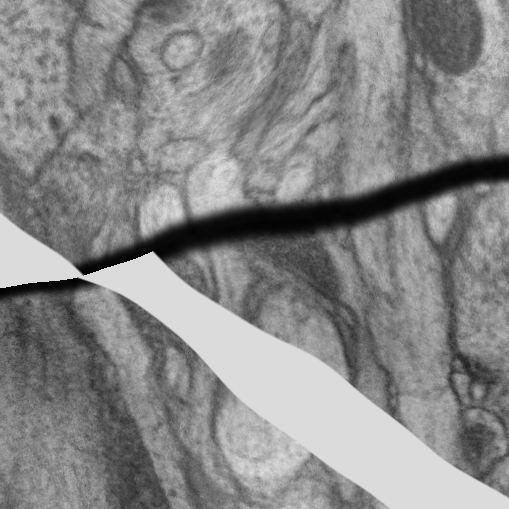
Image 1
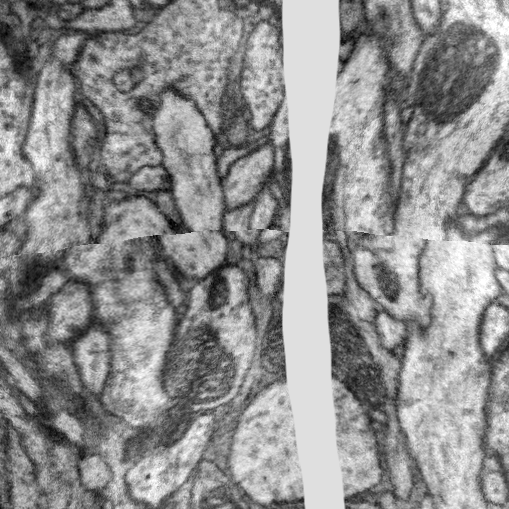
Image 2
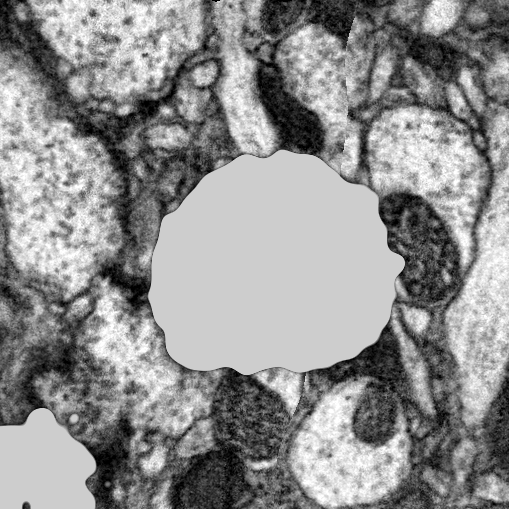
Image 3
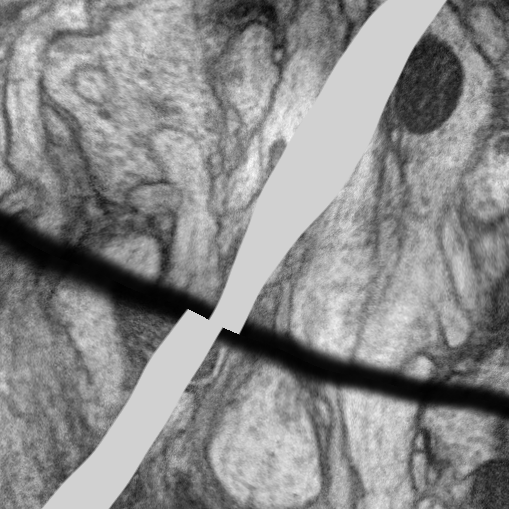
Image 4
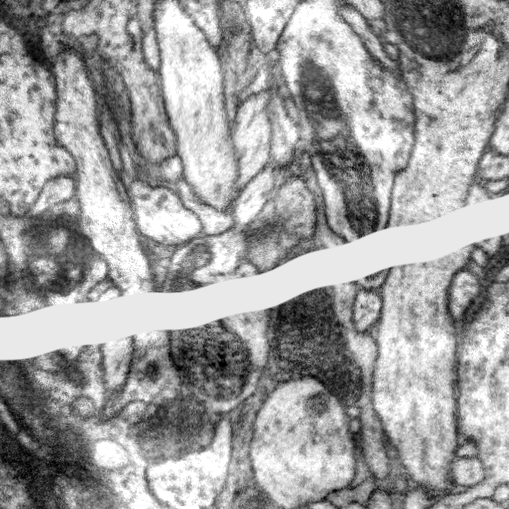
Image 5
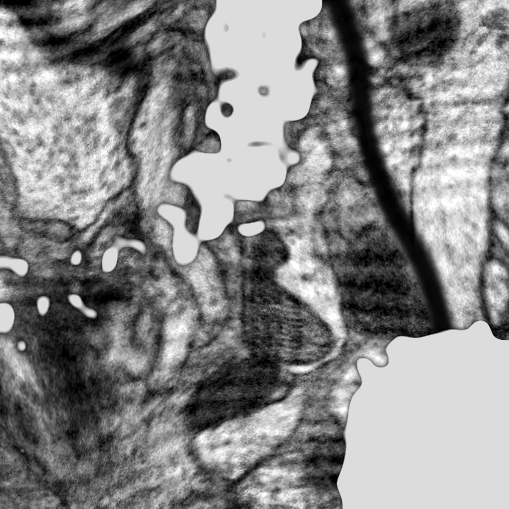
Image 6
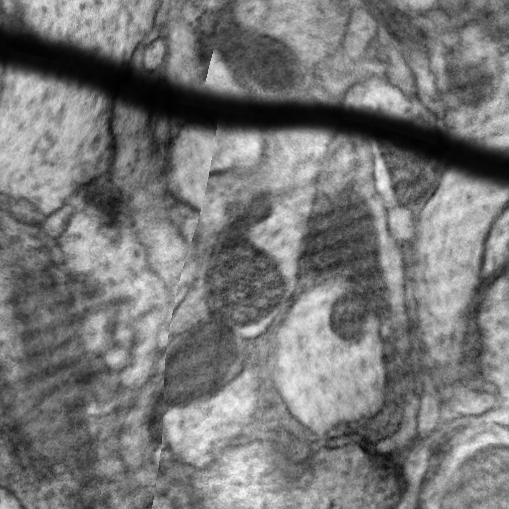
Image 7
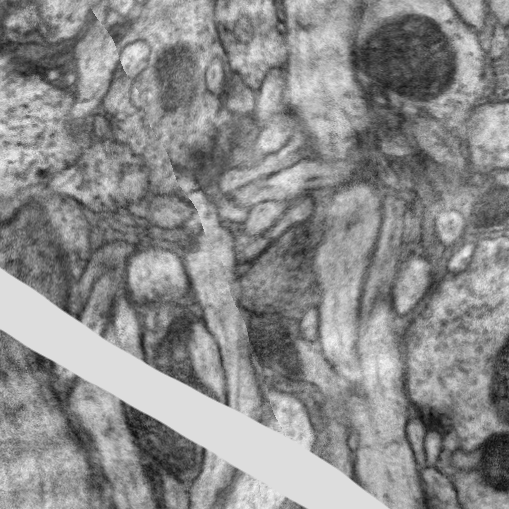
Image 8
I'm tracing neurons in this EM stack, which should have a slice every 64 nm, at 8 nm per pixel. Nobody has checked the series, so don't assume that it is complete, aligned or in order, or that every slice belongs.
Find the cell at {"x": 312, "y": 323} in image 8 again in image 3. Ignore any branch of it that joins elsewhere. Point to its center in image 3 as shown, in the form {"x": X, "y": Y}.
{"x": 418, "y": 321}

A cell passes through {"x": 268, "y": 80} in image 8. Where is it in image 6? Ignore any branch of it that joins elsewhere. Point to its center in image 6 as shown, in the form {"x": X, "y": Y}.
{"x": 313, "y": 154}

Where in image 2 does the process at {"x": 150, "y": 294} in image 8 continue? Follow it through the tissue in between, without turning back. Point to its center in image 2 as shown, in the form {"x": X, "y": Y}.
{"x": 196, "y": 243}

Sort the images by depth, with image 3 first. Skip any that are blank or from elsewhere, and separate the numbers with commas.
3, 7, 6, 5, 2, 4, 1, 8

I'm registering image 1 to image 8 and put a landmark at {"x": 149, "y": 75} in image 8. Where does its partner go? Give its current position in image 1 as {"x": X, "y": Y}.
{"x": 198, "y": 69}

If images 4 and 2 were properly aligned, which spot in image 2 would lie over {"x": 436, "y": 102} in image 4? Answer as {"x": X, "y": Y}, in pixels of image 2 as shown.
{"x": 463, "y": 88}

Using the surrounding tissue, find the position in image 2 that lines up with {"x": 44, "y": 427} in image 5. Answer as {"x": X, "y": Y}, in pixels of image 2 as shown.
{"x": 35, "y": 451}

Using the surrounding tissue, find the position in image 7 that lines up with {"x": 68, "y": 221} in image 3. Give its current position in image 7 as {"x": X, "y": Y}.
{"x": 55, "y": 128}

